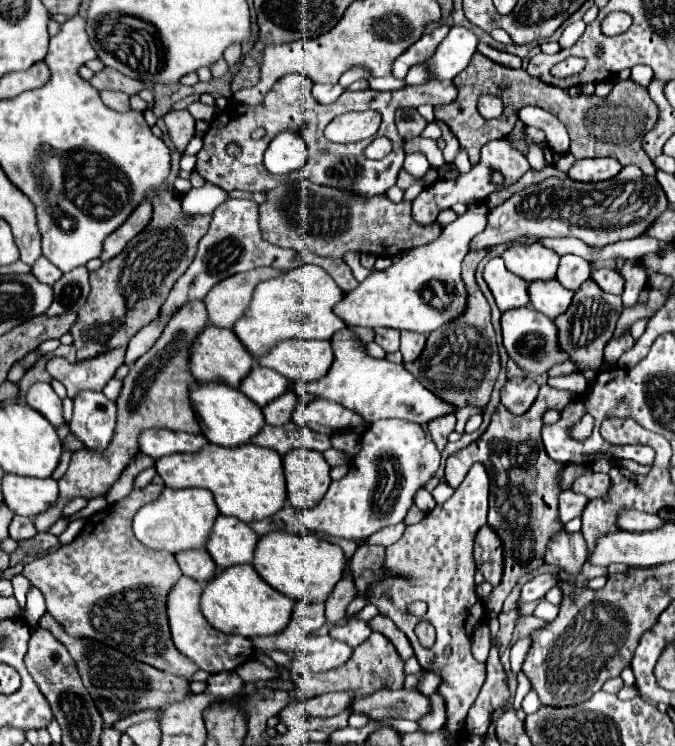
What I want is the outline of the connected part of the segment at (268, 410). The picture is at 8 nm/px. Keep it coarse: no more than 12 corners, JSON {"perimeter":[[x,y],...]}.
{"perimeter":[[288,390],[262,408],[266,424],[292,420],[300,396]]}

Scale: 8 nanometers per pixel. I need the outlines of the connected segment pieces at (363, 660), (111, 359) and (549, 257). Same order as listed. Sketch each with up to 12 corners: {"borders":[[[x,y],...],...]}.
{"borders":[[[372,632],[340,670],[310,674],[302,698],[404,686],[404,660]],[[126,348],[74,364],[52,358],[48,372],[66,386],[100,392],[124,364]],[[514,242],[502,258],[526,282],[554,278],[554,250]]]}

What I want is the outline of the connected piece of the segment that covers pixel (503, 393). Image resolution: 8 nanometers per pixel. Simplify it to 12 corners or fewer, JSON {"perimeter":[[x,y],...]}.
{"perimeter":[[508,378],[500,400],[520,416],[536,400],[532,378]]}

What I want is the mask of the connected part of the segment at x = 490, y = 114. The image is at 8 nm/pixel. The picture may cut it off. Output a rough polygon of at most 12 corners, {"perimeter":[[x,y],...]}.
{"perimeter":[[484,94],[478,111],[486,119],[498,118],[504,102],[496,94]]}

